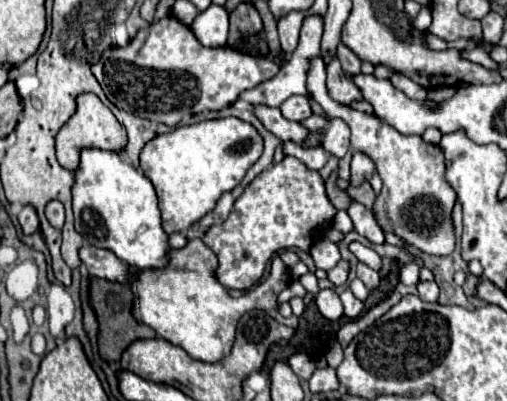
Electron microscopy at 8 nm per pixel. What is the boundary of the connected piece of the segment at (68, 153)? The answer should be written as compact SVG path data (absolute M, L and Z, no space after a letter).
M80 94L78 96L78 110L68 120L66 126L60 128L56 136L56 156L62 168L76 170L80 166L80 148L100 148L100 150L124 150L124 144L128 144L126 128L116 120L116 116L106 108L96 94Z

